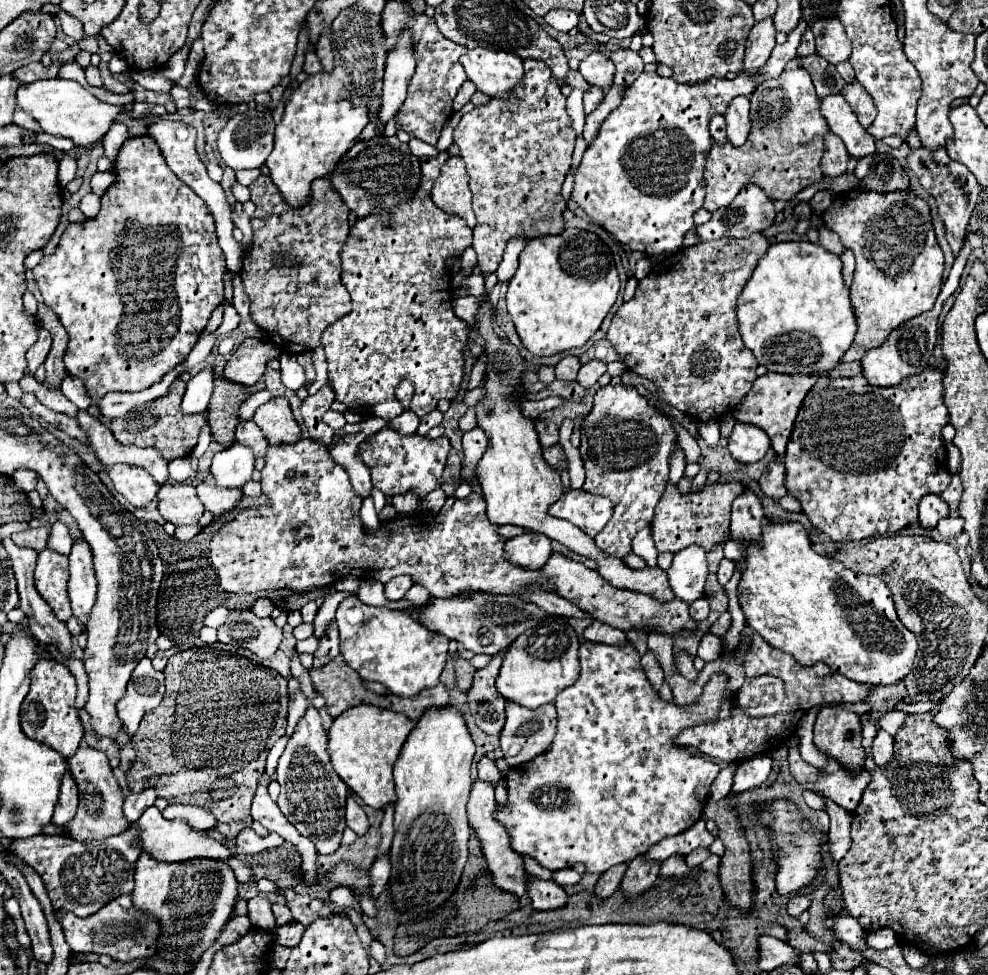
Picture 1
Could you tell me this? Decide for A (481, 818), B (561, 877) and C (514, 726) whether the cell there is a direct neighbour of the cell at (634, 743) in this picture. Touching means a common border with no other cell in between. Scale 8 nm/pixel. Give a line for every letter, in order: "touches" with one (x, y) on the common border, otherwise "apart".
A: touches (507, 831)
B: touches (563, 868)
C: touches (550, 743)

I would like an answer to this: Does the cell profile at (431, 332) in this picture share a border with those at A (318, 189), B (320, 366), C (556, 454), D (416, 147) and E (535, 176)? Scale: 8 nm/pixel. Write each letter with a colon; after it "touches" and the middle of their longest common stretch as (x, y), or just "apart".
A: touches (344, 286)
B: touches (326, 361)
C: apart
D: touches (430, 155)
E: touches (471, 236)

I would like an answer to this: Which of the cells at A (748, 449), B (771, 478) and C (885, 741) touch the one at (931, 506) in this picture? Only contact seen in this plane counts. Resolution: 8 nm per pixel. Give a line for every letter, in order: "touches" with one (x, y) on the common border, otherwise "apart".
A: apart
B: apart
C: apart

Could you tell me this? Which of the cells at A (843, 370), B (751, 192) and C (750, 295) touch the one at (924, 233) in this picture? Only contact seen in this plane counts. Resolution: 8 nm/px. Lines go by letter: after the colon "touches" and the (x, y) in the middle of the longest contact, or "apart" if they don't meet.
A: touches (850, 361)
B: apart
C: touches (856, 322)

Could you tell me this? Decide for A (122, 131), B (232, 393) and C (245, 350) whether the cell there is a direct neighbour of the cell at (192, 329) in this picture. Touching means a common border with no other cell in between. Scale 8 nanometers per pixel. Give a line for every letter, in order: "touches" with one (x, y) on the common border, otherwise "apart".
A: touches (119, 148)
B: apart
C: apart

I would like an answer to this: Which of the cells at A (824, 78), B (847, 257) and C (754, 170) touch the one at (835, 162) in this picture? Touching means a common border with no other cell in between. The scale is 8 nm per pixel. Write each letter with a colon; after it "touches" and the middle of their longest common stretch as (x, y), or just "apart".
A: apart
B: apart
C: touches (823, 154)

